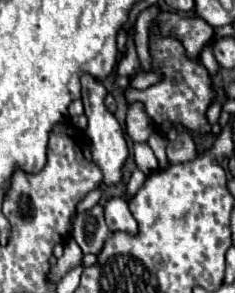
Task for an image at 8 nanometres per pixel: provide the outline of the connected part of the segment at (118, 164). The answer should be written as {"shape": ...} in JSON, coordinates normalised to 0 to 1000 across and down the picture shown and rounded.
{"shape":[[[357,256],[349,263],[349,352],[357,352],[357,386],[374,399],[374,433],[366,433],[366,461],[374,461],[374,481],[383,481],[383,509],[391,509],[391,543],[400,556],[426,570],[443,611],[434,625],[383,652],[357,686],[323,706],[323,720],[366,720],[383,706],[400,706],[426,679],[426,666],[443,659],[451,638],[477,638],[477,631],[502,631],[519,618],[519,584],[528,584],[528,556],[545,543],[545,495],[536,495],[536,468],[528,468],[528,447],[511,433],[511,420],[494,413],[494,399],[451,372],[443,358],[443,331],[451,331],[451,304],[443,290],[426,290],[400,263],[383,256]]]}

